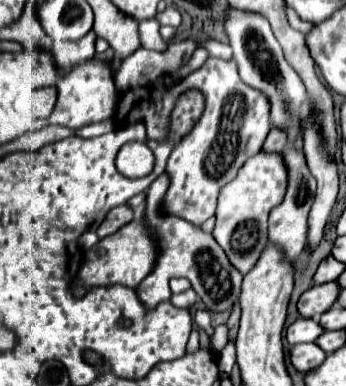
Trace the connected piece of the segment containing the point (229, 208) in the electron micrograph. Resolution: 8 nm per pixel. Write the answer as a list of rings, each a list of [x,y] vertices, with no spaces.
[[[259,152],[251,156],[235,180],[231,180],[217,200],[215,228],[213,238],[225,250],[229,262],[241,272],[247,274],[259,260],[263,248],[267,246],[267,218],[271,208],[279,206],[287,188],[287,172],[281,162],[281,154]]]

